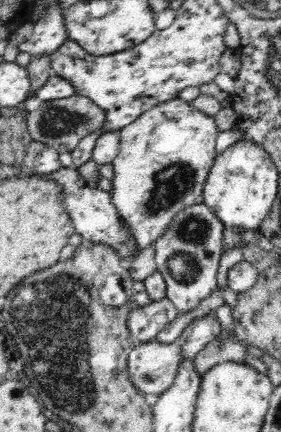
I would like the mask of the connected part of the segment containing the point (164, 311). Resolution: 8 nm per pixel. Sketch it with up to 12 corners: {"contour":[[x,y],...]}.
{"contour":[[168,299],[132,310],[127,323],[138,343],[154,341],[174,322]]}

